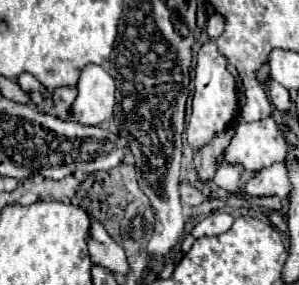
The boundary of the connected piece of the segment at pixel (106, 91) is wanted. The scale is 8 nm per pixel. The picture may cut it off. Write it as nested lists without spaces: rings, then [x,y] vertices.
[[[98,65],[84,67],[78,81],[78,97],[72,105],[72,115],[82,125],[100,125],[114,113],[116,83],[106,69]]]

